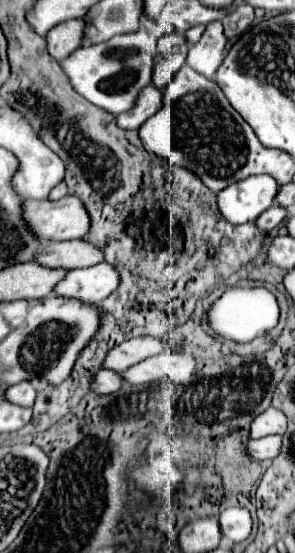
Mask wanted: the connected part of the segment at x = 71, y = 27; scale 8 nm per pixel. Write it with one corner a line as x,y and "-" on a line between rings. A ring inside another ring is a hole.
70,19
66,23
58,23
56,27
52,27
44,37
50,57
60,61
60,59
66,59
70,51
78,49
82,45
82,27
84,27
84,21
80,19

